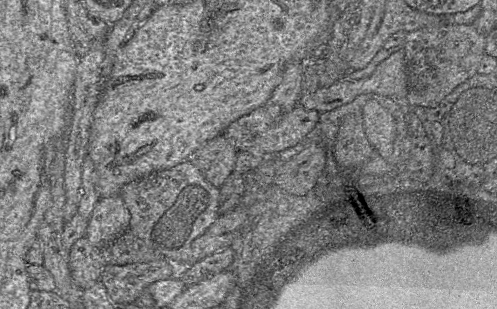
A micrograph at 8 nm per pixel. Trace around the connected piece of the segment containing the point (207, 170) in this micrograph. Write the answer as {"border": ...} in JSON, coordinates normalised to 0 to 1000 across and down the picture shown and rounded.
{"border":[[[445,434],[406,466],[382,498],[376,521],[441,612],[471,553],[477,495],[469,469]]]}

